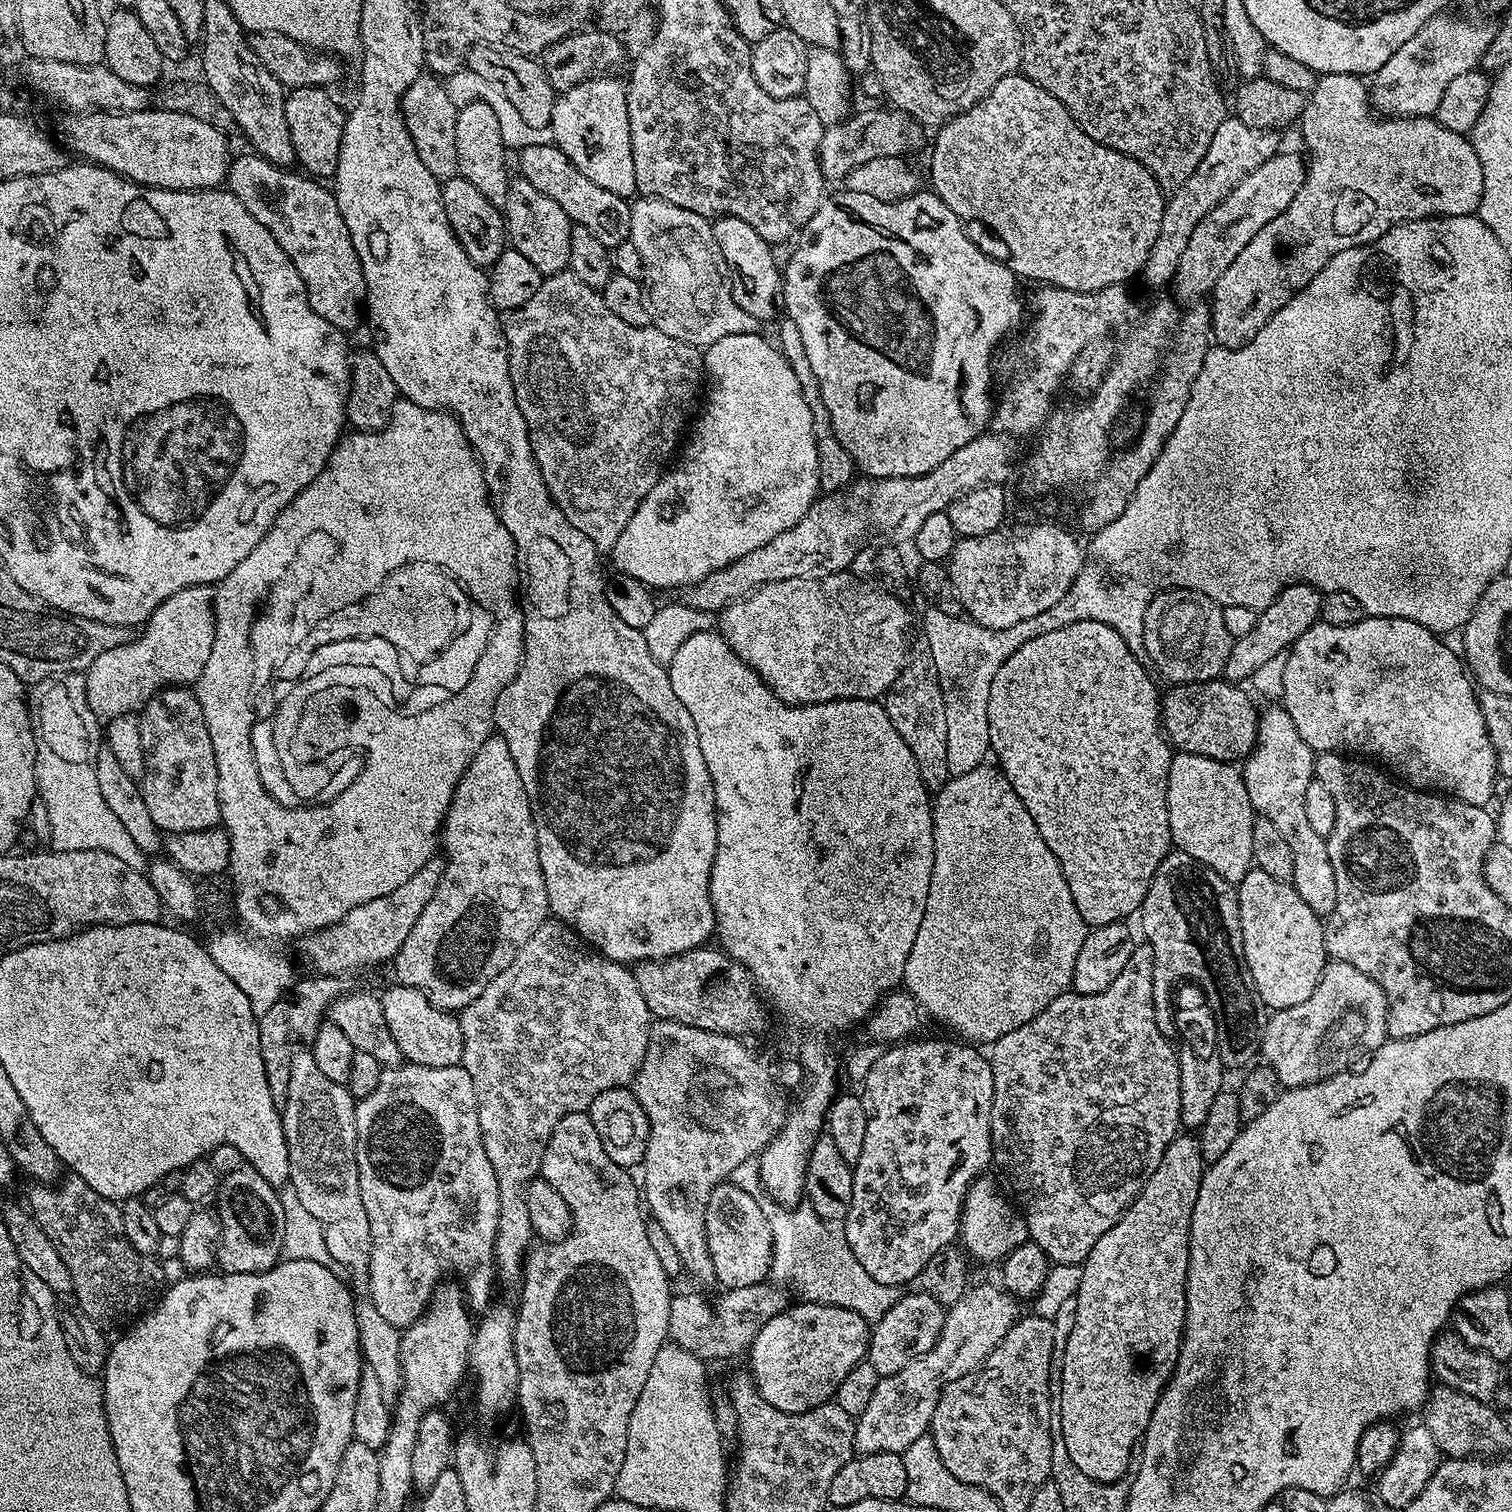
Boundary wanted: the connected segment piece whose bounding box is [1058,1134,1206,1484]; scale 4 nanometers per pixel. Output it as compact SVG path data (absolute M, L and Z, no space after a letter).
M1177 1134L1170 1142L1166 1154L1162 1154L1162 1162L1158 1162L1158 1170L1150 1174L1144 1183L1144 1189L1136 1196L1136 1200L1118 1218L1118 1222L1098 1242L1094 1242L1094 1250L1085 1258L1080 1272L1080 1285L1074 1289L1078 1302L1078 1314L1074 1314L1074 1331L1066 1338L1066 1354L1062 1357L1058 1368L1058 1407L1062 1410L1062 1438L1066 1438L1066 1451L1070 1453L1070 1462L1099 1484L1113 1484L1125 1475L1128 1463L1133 1463L1134 1453L1144 1439L1144 1431L1148 1428L1150 1418L1154 1414L1154 1406L1160 1401L1164 1387L1176 1369L1180 1344L1184 1341L1184 1323L1186 1322L1186 1292L1188 1282L1188 1259L1190 1258L1190 1222L1194 1214L1194 1202L1198 1202L1198 1186L1204 1177L1205 1162L1200 1153L1200 1141L1192 1134Z

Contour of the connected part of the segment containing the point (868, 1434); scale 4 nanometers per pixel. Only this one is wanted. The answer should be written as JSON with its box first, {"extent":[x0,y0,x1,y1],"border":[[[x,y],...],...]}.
{"extent":[855,1284,1018,1454],"border":[[[993,1284],[969,1287],[964,1297],[945,1311],[938,1342],[934,1342],[931,1350],[914,1358],[910,1366],[902,1366],[898,1374],[880,1377],[866,1410],[855,1417],[857,1453],[903,1454],[910,1442],[918,1442],[918,1438],[931,1429],[934,1406],[938,1406],[941,1390],[950,1382],[962,1378],[962,1374],[970,1374],[980,1367],[984,1359],[1000,1345],[1002,1338],[1006,1338],[1018,1319],[1018,1300],[1003,1287]]]}

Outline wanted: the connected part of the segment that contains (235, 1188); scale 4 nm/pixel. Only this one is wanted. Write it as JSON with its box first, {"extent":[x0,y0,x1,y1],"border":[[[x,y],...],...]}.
{"extent":[214,1166,286,1272],"border":[[[245,1166],[223,1177],[216,1189],[214,1208],[220,1217],[220,1244],[214,1250],[220,1272],[268,1272],[280,1263],[286,1230],[280,1193],[270,1186],[269,1180],[258,1174],[258,1170]]]}

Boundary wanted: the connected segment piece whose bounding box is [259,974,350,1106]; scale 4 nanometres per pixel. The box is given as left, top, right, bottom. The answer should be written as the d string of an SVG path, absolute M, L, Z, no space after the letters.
M308 974L305 980L297 979L291 989L285 992L266 1014L259 1017L262 1066L266 1066L266 1082L270 1082L270 1094L278 1106L286 1102L290 1090L290 1062L293 1052L307 1045L318 1034L318 1026L325 1023L326 1013L332 1003L349 991L343 975L322 976Z

